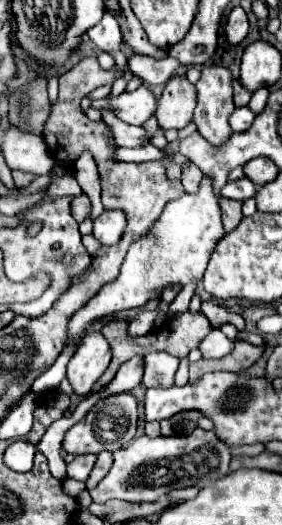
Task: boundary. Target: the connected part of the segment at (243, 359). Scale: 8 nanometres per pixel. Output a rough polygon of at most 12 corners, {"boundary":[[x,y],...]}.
{"boundary":[[239,342],[219,360],[189,366],[189,382],[207,372],[241,372],[263,352],[263,346]]}

